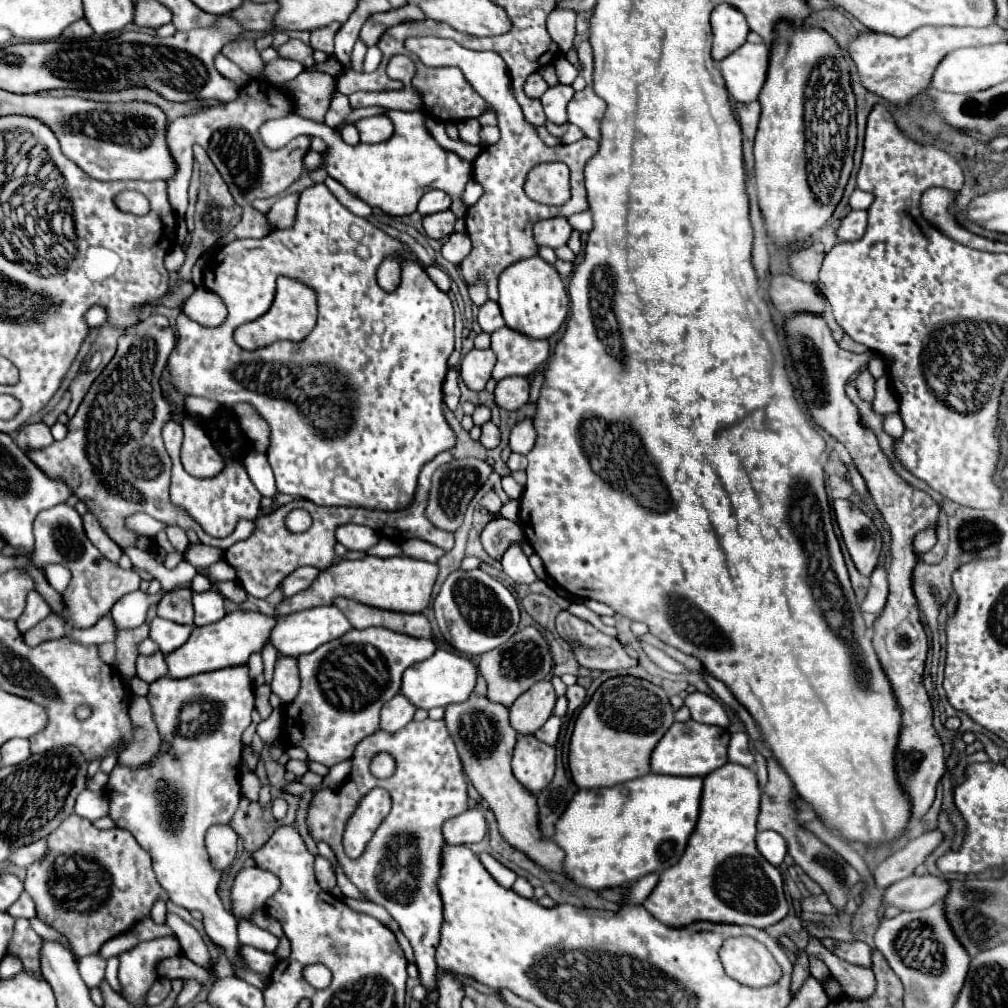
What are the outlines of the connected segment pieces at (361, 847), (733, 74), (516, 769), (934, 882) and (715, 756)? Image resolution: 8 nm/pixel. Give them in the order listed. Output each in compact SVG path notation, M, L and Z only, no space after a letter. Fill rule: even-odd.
M375 788L361 799L345 828L343 847L346 855L351 859L363 855L367 843L390 809L391 798L384 789Z
M745 43L719 63L727 91L741 103L757 99L767 77L771 47L765 43Z
M519 735L513 753L513 775L533 793L547 787L555 773L555 747L533 735Z
M935 875L907 877L883 891L883 903L901 907L903 911L921 911L933 903L945 899L949 893L949 881Z
M693 719L685 723L673 723L667 737L659 741L655 753L651 755L651 771L659 775L683 775L683 777L705 777L711 771L723 767L727 759L731 733L719 725L705 725Z

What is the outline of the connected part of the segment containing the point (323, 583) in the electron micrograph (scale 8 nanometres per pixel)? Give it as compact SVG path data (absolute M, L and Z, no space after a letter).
M363 557L355 561L341 561L325 569L315 585L297 593L295 597L285 597L277 605L277 615L289 615L311 607L333 605L335 597L347 597L359 603L367 603L371 607L389 609L389 611L405 611L405 613L421 613L429 601L435 579L439 575L439 567L435 563L411 559L411 557Z

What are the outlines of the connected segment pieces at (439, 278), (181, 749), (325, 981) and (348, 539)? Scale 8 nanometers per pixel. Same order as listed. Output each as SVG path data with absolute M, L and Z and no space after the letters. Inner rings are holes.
M427 267L425 271L427 271L427 275L433 279L433 283L435 283L441 291L445 291L445 293L449 291L449 283L451 283L451 281L449 281L449 277L447 277L441 269L437 269L437 267Z
M241 665L235 669L199 673L185 679L161 677L153 681L149 685L147 699L153 709L159 737L161 741L169 743L169 751L157 755L153 763L143 763L137 767L117 763L109 773L105 793L109 799L109 817L115 821L117 827L127 829L137 839L137 843L151 853L153 871L159 885L167 889L169 899L189 911L199 909L203 913L203 925L207 935L215 945L223 949L235 977L263 991L269 985L267 977L247 969L239 957L241 943L237 939L237 921L217 897L221 871L213 867L205 849L205 831L211 825L227 825L237 811L241 799L237 771L241 759L241 733L251 725L251 711L255 703L253 685L247 671L247 665ZM191 697L207 697L207 701L219 701L223 705L219 729L207 735L201 733L195 739L179 737L175 733L175 725L179 725L179 709L187 701L191 701ZM163 783L175 791L177 817L173 819L173 831L169 829L169 817L165 813L165 803L169 799L161 797L157 791Z
M321 963L307 965L307 983L315 989L325 989L331 983L331 971Z
M347 523L347 525L337 527L335 539L349 551L365 551L379 541L379 535L375 531L371 531L371 527Z

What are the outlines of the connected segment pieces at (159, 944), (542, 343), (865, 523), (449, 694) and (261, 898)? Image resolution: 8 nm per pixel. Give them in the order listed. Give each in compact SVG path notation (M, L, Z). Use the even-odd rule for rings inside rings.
M159 937L143 941L119 955L119 983L127 1001L141 1005L149 987L157 981L157 963L163 957L179 955L181 947L175 937Z
M499 329L491 333L491 349L497 355L493 379L501 381L511 375L531 375L549 357L549 343L545 339L531 339L515 329Z
M835 499L833 509L835 509L835 519L841 529L845 547L847 547L855 567L859 569L859 573L869 577L873 573L879 553L881 553L879 529L875 527L873 519L869 515L865 515L849 499Z
M437 649L433 653L433 657L411 665L403 673L401 693L415 707L433 709L433 707L447 707L449 703L463 703L471 695L475 683L477 683L477 665L471 659L467 659L465 655L459 655L455 651Z
M257 867L241 869L231 887L231 913L237 919L249 919L279 887L279 879Z

